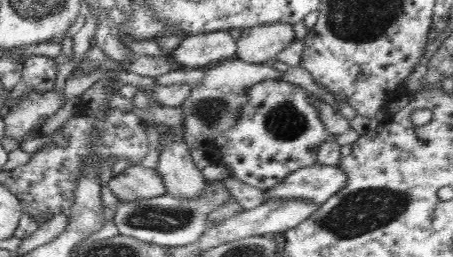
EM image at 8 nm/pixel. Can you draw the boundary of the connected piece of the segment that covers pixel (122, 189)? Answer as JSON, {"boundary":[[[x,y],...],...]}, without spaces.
{"boundary":[[[141,164],[130,165],[111,178],[108,188],[119,202],[156,198],[168,194],[157,169],[147,168]]]}

